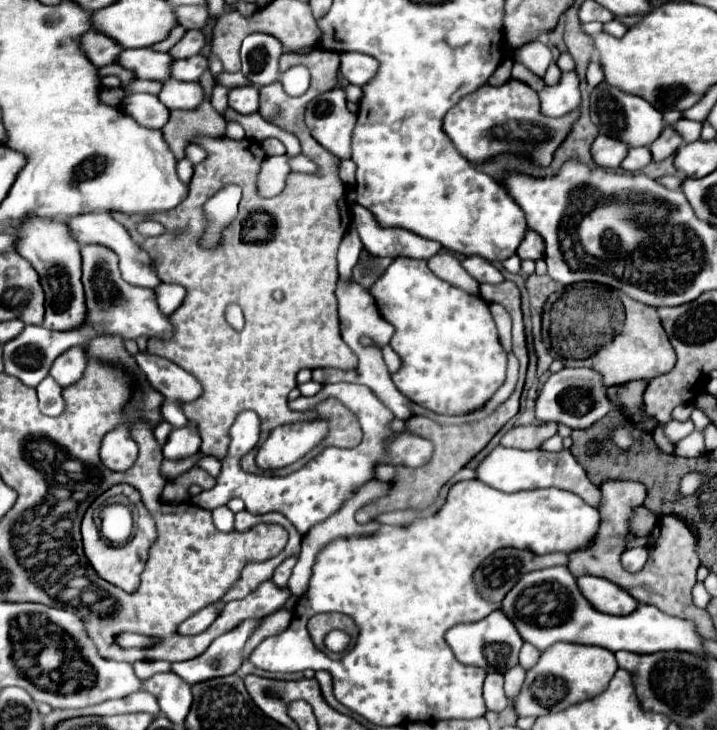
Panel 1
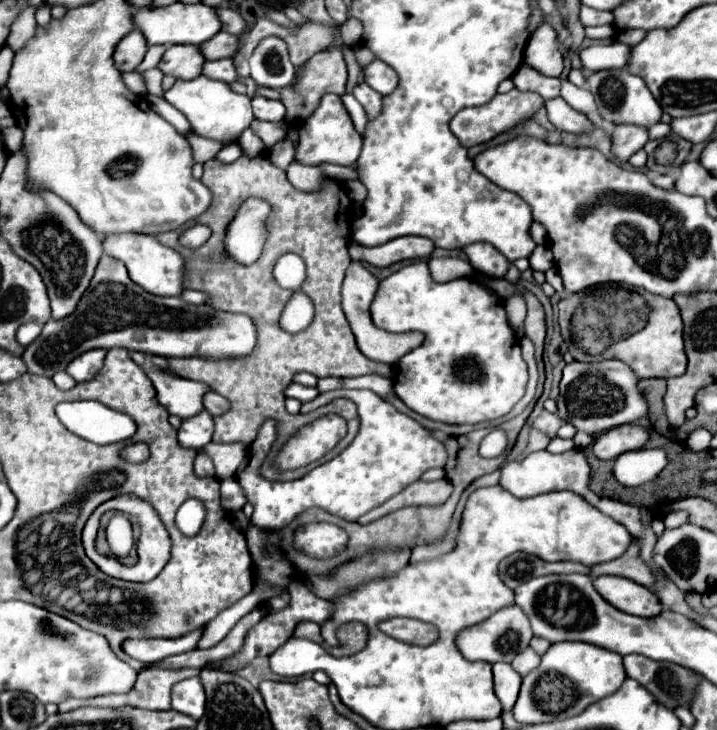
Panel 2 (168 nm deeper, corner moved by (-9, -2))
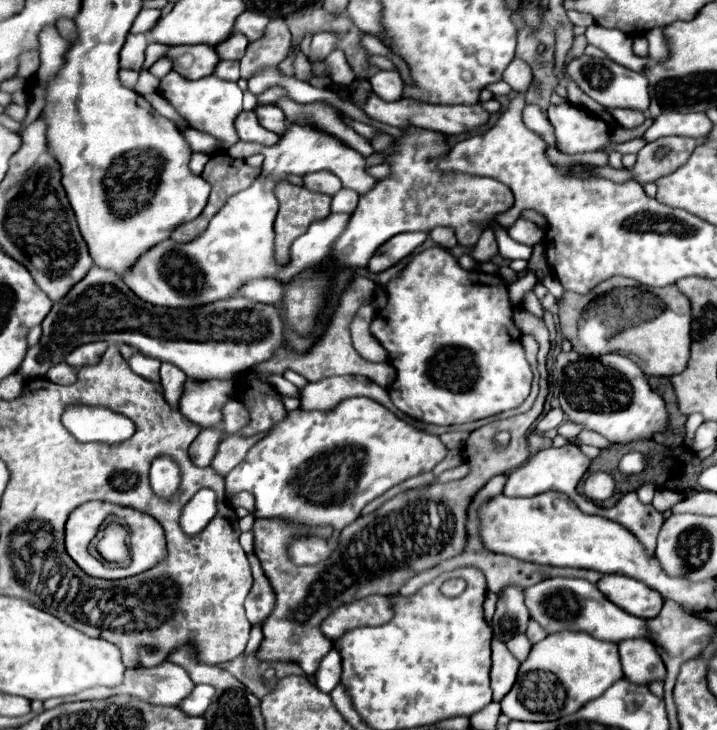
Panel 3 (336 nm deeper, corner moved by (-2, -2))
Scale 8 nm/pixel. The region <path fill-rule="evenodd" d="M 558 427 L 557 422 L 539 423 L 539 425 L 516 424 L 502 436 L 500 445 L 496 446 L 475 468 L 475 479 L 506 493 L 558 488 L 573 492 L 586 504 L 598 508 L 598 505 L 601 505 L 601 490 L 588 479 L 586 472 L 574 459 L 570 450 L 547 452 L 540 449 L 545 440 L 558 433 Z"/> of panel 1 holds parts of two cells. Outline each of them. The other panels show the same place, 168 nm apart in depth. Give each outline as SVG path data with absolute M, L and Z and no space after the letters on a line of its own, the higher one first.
M557 422L539 423L539 425L516 424L502 436L500 445L526 450L540 449L545 440L558 433L558 427Z
M498 445L475 468L475 479L501 492L513 493L526 490L558 488L577 494L590 506L601 505L601 490L592 484L586 472L574 459L569 449L552 452L542 449L526 450Z

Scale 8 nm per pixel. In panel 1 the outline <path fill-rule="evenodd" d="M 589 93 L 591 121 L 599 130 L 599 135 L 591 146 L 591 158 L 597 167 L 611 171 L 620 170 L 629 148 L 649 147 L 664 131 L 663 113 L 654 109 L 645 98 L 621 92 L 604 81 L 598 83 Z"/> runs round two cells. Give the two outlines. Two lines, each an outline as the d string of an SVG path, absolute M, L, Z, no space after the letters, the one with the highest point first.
M604 81L598 83L589 93L591 121L594 126L597 126L599 134L618 139L626 143L629 148L637 148L651 146L651 143L658 139L658 135L664 131L663 113L654 109L654 106L646 102L645 98L621 92Z
M599 134L591 146L591 158L599 168L611 171L621 169L622 161L627 157L629 147L618 139Z

